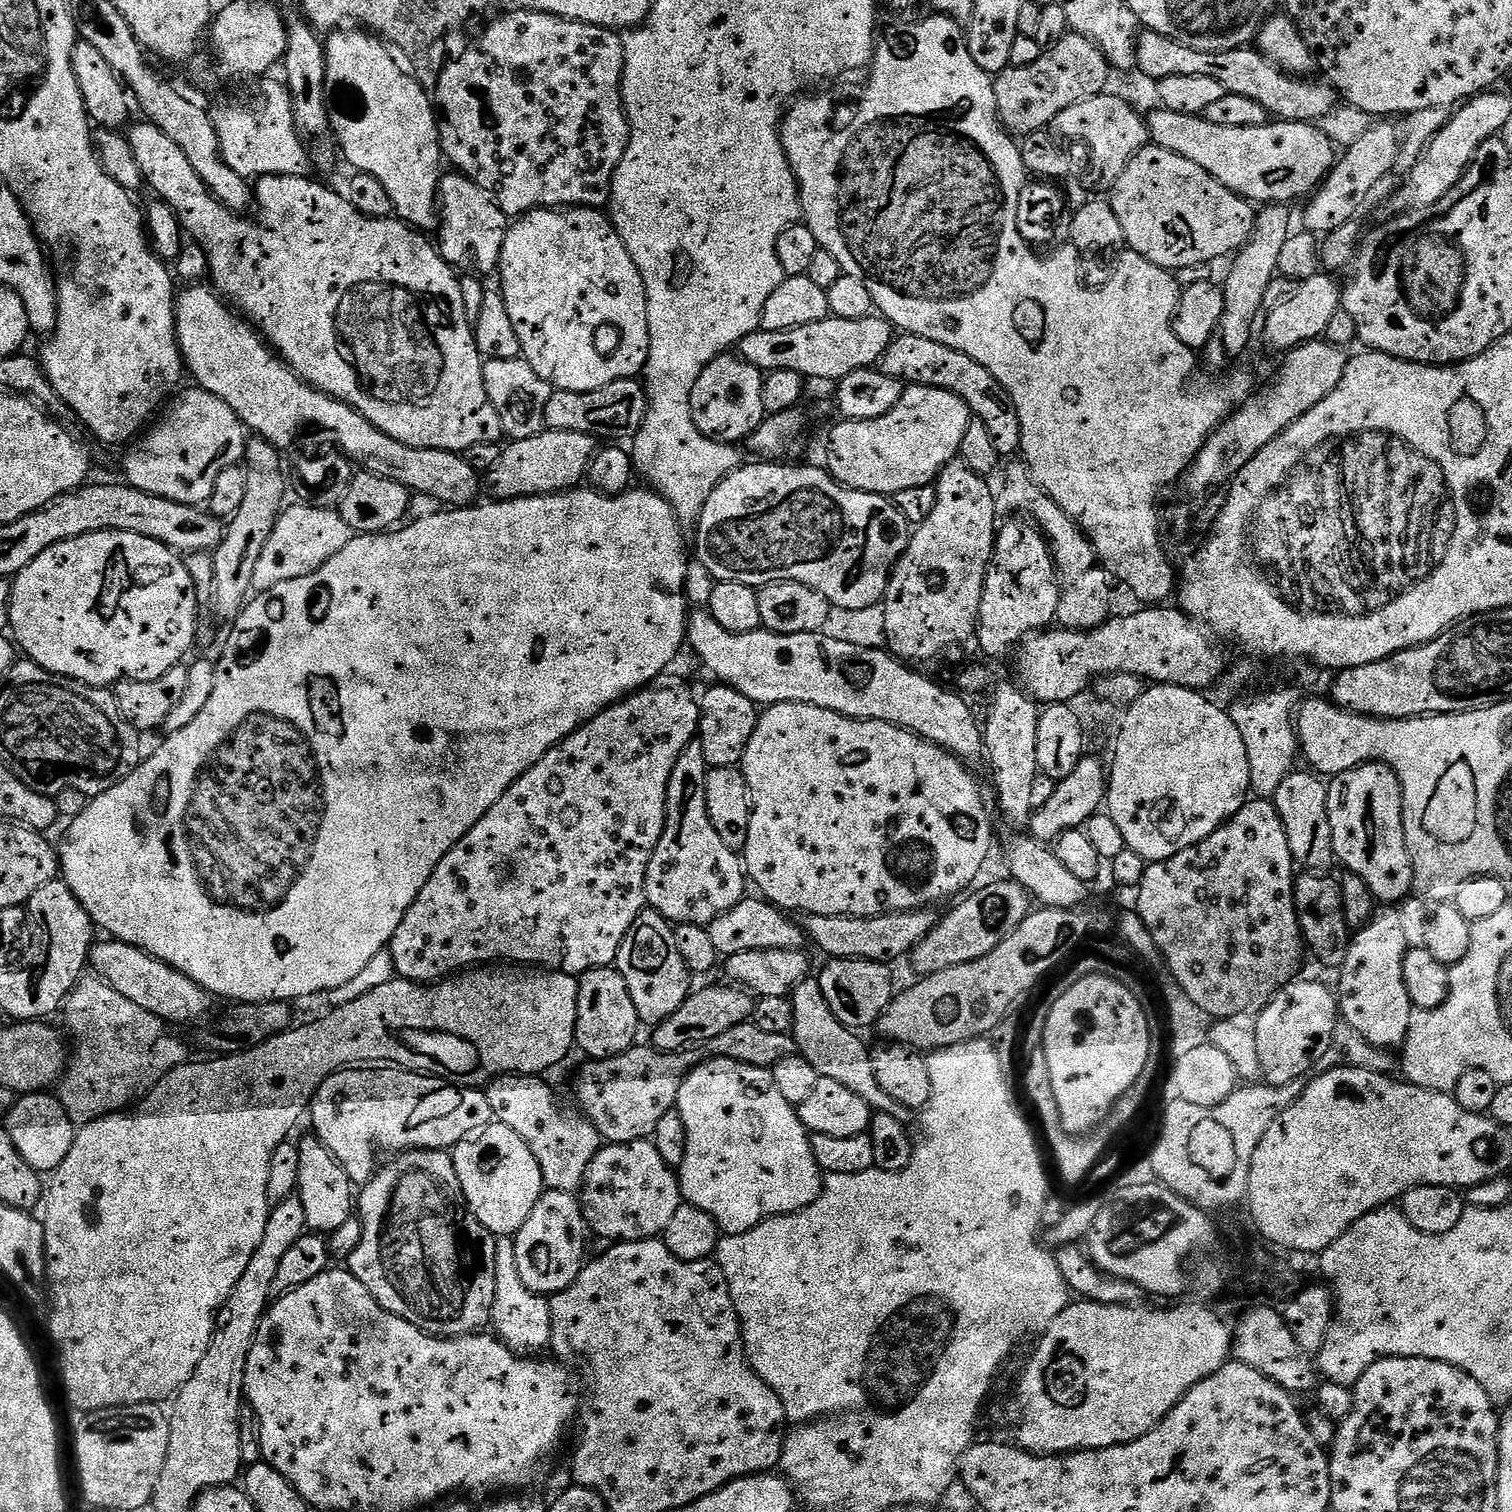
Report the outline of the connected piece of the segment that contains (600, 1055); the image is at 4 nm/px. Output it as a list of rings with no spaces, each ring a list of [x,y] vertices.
[[[613,966],[590,970],[579,977],[579,982],[575,1047],[581,1048],[588,1060],[614,1058],[633,1047],[642,1025],[638,1010],[634,1010],[634,998],[626,990],[626,978]]]

